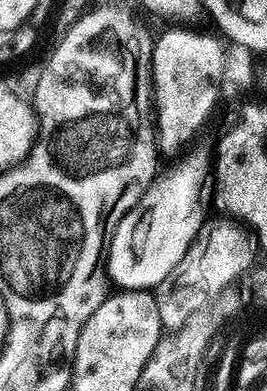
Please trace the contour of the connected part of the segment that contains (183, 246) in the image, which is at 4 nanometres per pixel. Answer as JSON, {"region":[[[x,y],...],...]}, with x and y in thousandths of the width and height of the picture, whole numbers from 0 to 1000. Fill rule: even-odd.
{"region":[[[753,402],[678,412],[637,442],[607,440],[502,535],[438,573],[408,624],[401,696],[427,731],[468,744],[558,744],[599,719],[629,721],[689,647],[742,614],[738,593],[768,565],[753,491],[790,422]]]}

